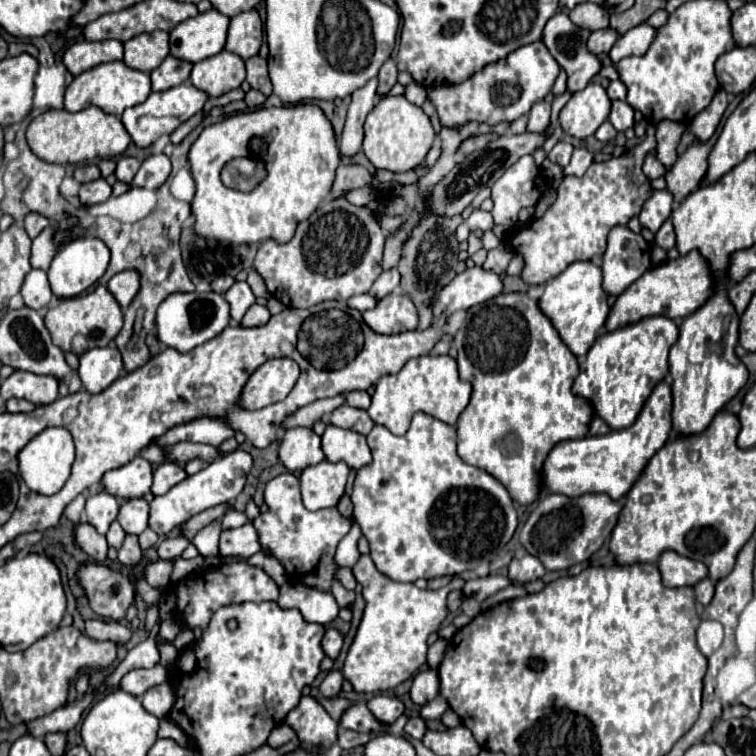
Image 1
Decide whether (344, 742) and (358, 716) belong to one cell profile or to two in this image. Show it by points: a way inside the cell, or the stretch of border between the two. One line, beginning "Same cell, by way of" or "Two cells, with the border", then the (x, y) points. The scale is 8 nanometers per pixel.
Two cells, with the border (340, 728), (352, 729), (353, 731), (360, 731), (361, 733), (377, 733)

